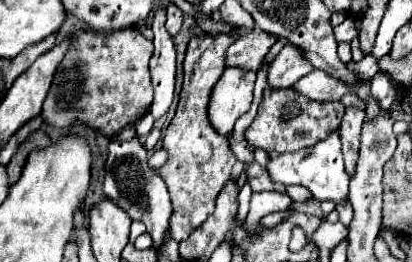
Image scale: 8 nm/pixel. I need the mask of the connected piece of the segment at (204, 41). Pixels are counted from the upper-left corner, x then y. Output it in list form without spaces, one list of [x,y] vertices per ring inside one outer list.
[[[201,35],[189,41],[187,57],[183,63],[185,81],[183,81],[179,107],[161,139],[161,147],[169,153],[169,157],[165,165],[157,169],[157,175],[165,181],[175,209],[175,217],[171,219],[171,235],[175,241],[187,239],[189,233],[197,229],[213,213],[215,197],[231,177],[231,167],[237,161],[229,149],[229,139],[215,133],[215,129],[207,121],[209,95],[225,69],[223,53],[227,45],[231,45],[231,37]]]

